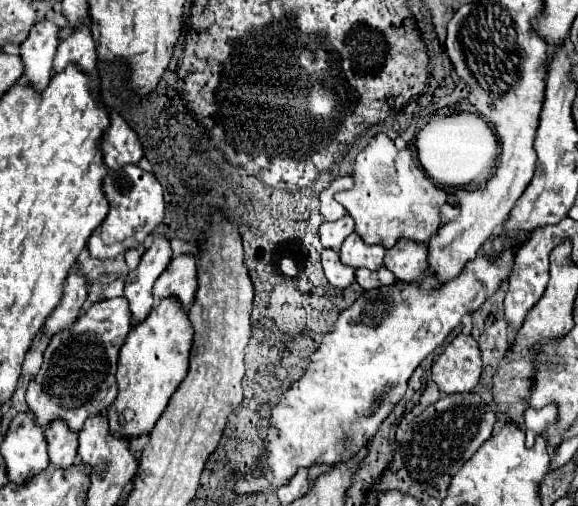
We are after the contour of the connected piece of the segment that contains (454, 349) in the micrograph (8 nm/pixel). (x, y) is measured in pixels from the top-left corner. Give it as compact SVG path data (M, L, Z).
M457 334L433 364L433 380L445 394L473 390L479 376L481 356L473 336Z

